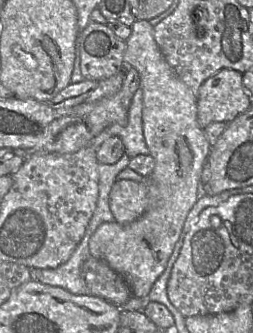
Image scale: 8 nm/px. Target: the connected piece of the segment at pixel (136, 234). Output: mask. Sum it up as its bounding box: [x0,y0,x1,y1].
[89,20,211,298]

